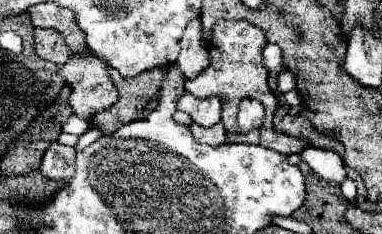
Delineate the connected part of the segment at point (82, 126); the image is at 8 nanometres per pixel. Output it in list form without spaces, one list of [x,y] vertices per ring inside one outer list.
[[[76,115],[68,117],[68,121],[66,121],[64,127],[62,127],[62,132],[74,135],[82,135],[82,133],[86,133],[86,131],[88,131],[88,121],[84,121],[84,119],[76,117]]]

